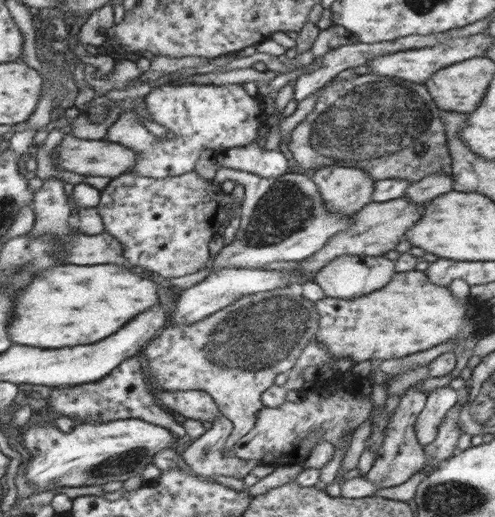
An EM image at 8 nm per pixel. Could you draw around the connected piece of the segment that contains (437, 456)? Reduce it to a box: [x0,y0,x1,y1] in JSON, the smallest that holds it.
[422,367,471,476]

